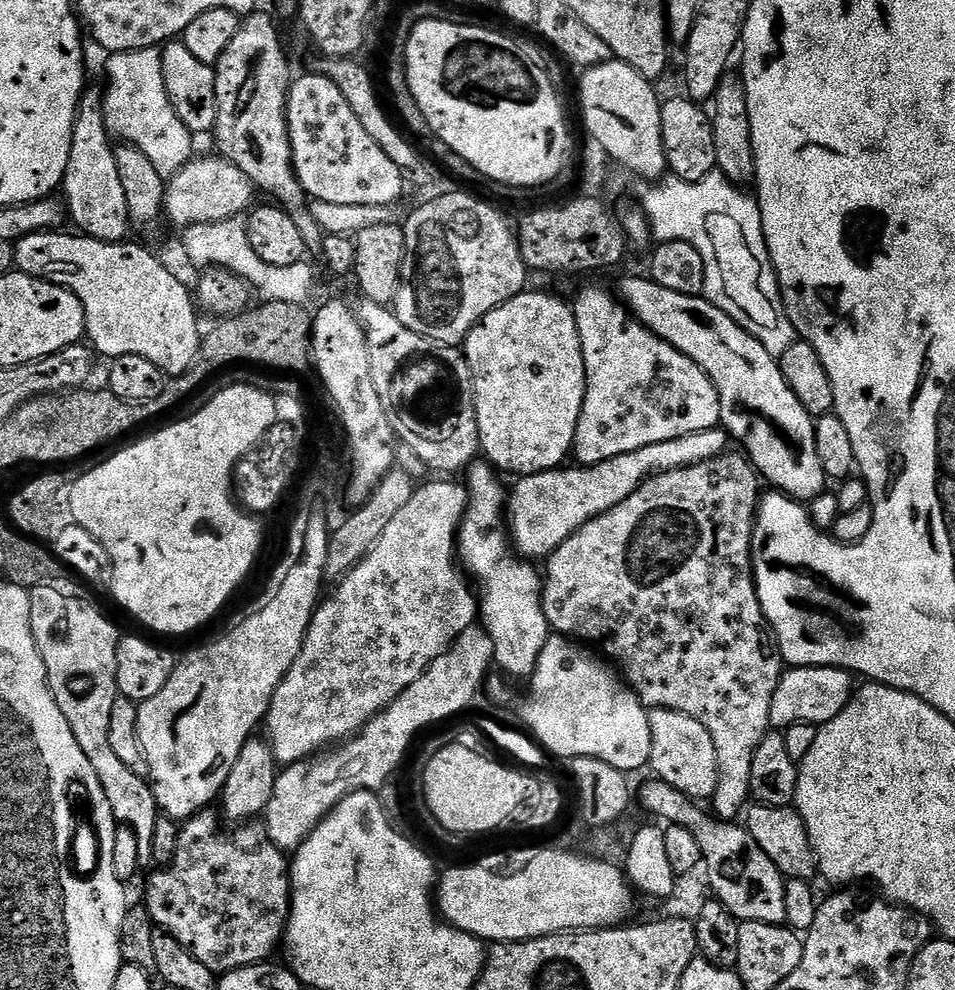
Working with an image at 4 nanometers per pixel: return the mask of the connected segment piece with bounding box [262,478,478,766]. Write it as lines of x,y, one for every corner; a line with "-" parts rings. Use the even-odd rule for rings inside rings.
432,478
429,484
422,483
415,489
413,497
402,510
398,511
390,521
390,526
386,527
377,544
359,565
343,577
335,585
336,593
332,597
325,599
312,615
312,621
308,627
306,638
302,642
302,650
298,658
294,658
294,666
282,678
282,682
274,690
274,698
268,707
268,715
262,721
263,731
266,739
272,745
272,753
277,765
287,766
307,761
309,758
323,753
329,746
339,745
356,735
361,728
367,726
376,715
394,702
410,682
414,682
423,672
447,650
452,643
462,634
462,630
473,627
478,620
478,596
470,583
469,577
462,571
458,563
458,533
460,523
464,521
464,512
468,509
468,490
463,483
455,484
452,478

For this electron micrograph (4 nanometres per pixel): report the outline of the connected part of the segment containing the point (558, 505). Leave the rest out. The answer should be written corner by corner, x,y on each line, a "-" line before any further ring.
723,427
702,430
698,434
686,434
682,438
674,438
670,442
658,442
654,446
642,446
642,450
634,450
626,454
618,454
606,462
598,462
587,466
561,466
551,468
549,472
535,472
529,476
519,477
516,485
510,488
506,496
506,524
510,529
510,540
515,551
521,557
532,562
540,562
552,555
570,534
577,532
586,522
606,514
606,510
614,510
618,502
624,502
634,494
642,482
646,482
657,472
669,472
686,466
694,466
698,462
706,462
715,456
723,456
729,451
730,437

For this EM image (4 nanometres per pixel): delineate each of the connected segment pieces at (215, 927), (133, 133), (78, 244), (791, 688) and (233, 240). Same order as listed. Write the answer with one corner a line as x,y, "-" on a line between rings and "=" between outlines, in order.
212,810
195,812
190,819
179,825
180,837
176,843
176,853
172,863
156,870
160,872
154,873
149,878
148,889
144,892
142,904
143,907
148,909
152,923
159,931
169,932
171,936
178,938
178,942
182,942
182,946
186,946
186,950
190,950
190,954
194,954
194,958
198,958
198,962
202,962
212,972
223,974
235,968
262,964
273,959
272,951
275,948
277,951
281,947
284,939
284,929
288,927
288,912
292,909
292,881
290,879
289,857
286,855
285,849
274,846
274,842
268,837
268,830
263,823
245,822
233,827
231,829
233,832
223,832
220,829
220,824
222,825
221,817
215,811
213,812
=
143,48
142,50
134,50
133,52
114,52
107,57
108,59
108,88
103,89
104,94
104,117
106,118
106,126
109,133
117,141
123,142
125,145
132,145
146,154
150,158
154,167
158,170
158,174
165,178
171,178
176,175
178,170
182,170
193,159
194,152
192,152
192,140
194,140
194,133
192,133
186,126
182,126
182,118
178,118
178,114
174,114
174,106
170,106
170,94
166,94
166,82
162,79
162,58
160,57
160,48
=
45,230
15,241
16,268
28,276
49,280
50,283
62,286
76,295
78,302
82,302
82,310
86,314
84,331
87,339
92,339
91,347
99,355
100,352
104,355
101,357
141,355
169,377
183,376
186,369
195,364
202,339
200,320
196,317
198,308
190,288
182,285
166,270
155,251
151,252
140,244
111,244
96,240
92,236
63,236
62,233
60,230
=
789,667
778,682
774,702
770,706
771,727
776,730
789,728
792,724
821,725
838,718
852,699
853,673
843,668
797,668
=
243,219
223,220
209,224
195,224
183,229
182,239
190,258
200,270
224,268
240,276
251,284
257,293
260,292
265,301
290,302
307,305
312,296
312,287
316,284
316,276
312,273
311,263
305,262
294,266
270,266
254,254
254,246
250,246
248,226

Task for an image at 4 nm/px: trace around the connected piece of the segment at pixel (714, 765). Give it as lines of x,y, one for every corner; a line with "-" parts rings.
653,708
648,713
652,731
652,749
650,750
650,768
656,772
655,779
674,786
682,794
697,802
711,801
718,786
718,754
710,730
702,726
690,714
682,714
669,708

